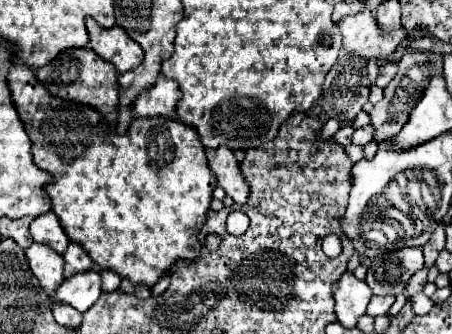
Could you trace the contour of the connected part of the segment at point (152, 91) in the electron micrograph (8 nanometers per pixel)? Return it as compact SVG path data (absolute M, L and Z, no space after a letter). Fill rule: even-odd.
M164 76L158 78L154 88L148 88L140 92L136 98L134 112L138 116L170 116L172 120L178 120L176 108L182 100L182 92L174 80L166 80Z

